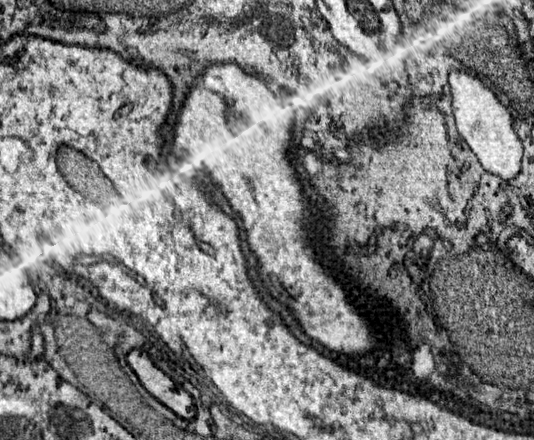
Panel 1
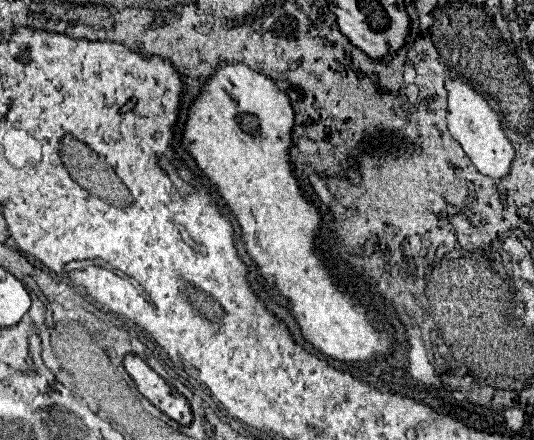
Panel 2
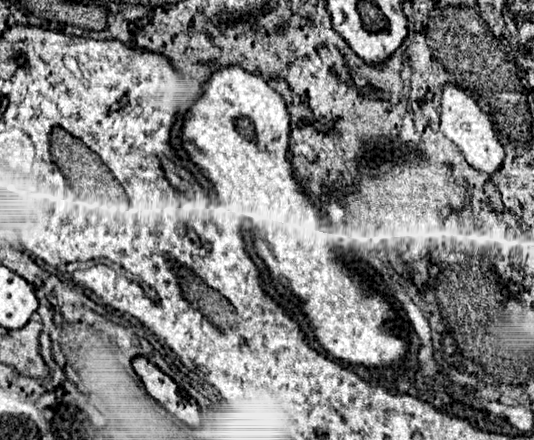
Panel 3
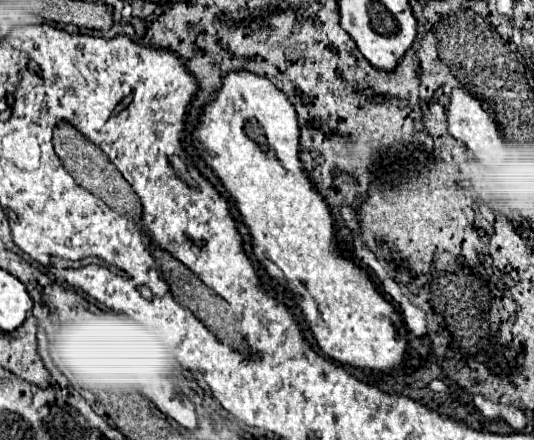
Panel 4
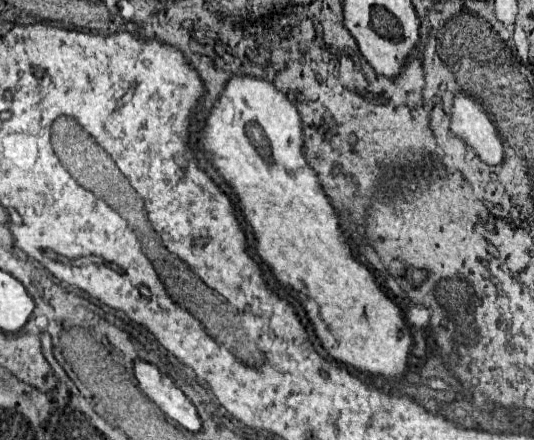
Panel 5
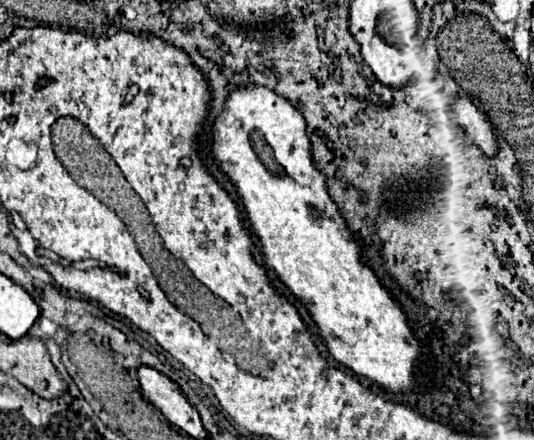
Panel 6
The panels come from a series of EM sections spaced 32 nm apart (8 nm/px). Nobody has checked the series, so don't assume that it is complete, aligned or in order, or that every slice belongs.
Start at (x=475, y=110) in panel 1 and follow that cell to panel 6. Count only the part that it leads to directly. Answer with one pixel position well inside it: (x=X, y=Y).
(x=466, y=116)

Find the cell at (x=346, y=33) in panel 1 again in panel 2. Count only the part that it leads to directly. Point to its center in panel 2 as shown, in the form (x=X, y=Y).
(x=370, y=12)

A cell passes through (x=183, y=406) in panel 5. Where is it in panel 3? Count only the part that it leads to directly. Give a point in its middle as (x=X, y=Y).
(x=165, y=391)

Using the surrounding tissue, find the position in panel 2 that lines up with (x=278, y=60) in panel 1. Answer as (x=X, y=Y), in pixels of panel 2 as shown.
(x=284, y=56)

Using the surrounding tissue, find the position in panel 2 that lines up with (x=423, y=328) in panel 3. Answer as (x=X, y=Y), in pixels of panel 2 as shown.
(x=416, y=327)

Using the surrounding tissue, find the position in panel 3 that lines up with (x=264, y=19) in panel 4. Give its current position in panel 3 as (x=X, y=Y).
(x=257, y=18)

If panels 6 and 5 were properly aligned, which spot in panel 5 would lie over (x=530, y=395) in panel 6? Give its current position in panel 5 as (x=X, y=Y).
(x=532, y=399)

